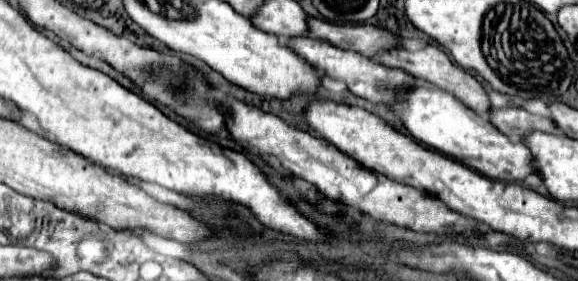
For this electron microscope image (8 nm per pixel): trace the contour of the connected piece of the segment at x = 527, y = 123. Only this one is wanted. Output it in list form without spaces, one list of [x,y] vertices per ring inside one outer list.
[[[490,107],[488,115],[490,123],[502,131],[504,135],[522,141],[524,133],[538,129],[538,131],[556,131],[556,125],[552,119],[548,117],[540,117],[540,115],[532,115],[522,107]]]

